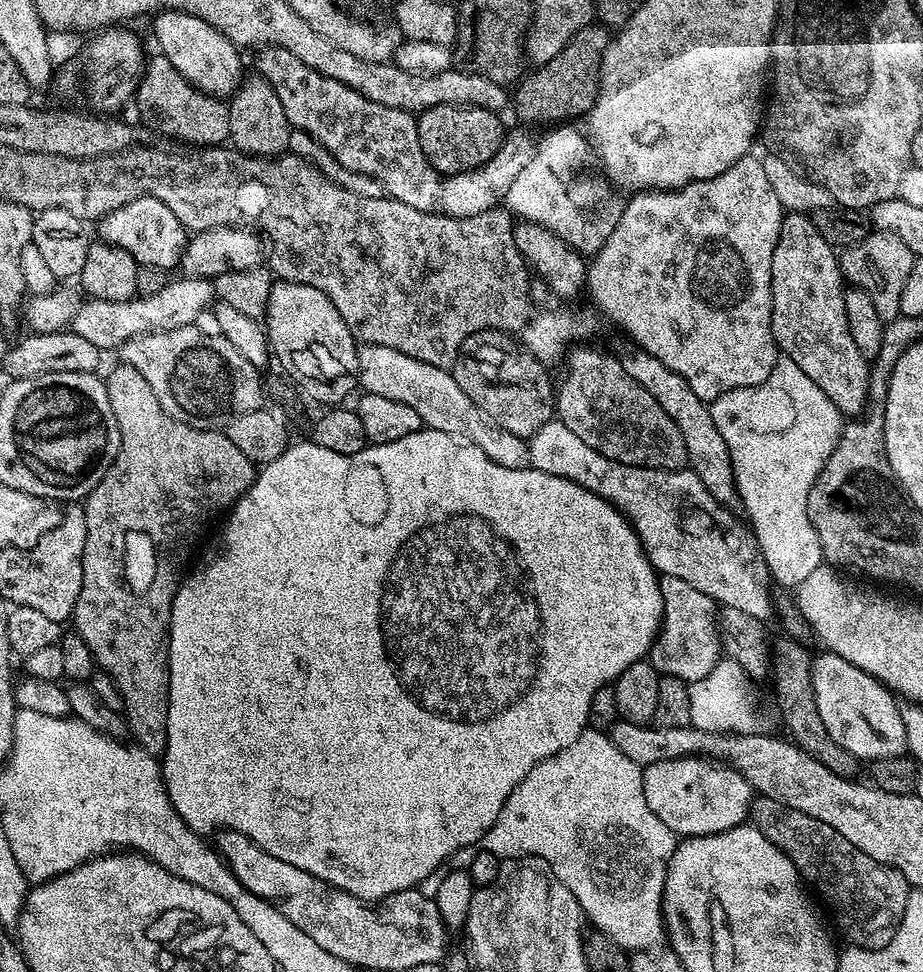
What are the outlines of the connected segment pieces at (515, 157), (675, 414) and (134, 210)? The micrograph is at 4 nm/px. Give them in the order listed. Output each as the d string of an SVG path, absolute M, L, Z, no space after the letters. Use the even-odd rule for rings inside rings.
M509 131L502 146L482 166L472 168L469 172L454 172L445 175L440 182L438 208L443 215L454 218L466 218L482 214L497 207L508 192L513 191L516 179L524 172L524 167L532 160L532 140L524 132Z
M647 354L635 355L623 357L622 363L626 374L630 374L630 378L634 378L636 384L646 386L646 390L650 390L650 394L654 394L658 406L662 406L662 410L666 410L666 414L670 414L670 418L674 418L674 422L678 426L678 430L682 430L682 438L686 442L688 464L691 471L695 472L707 485L724 484L727 477L726 471L728 471L729 450L726 450L725 438L718 434L718 426L714 426L711 407L705 400L698 398L698 394L694 394L694 390L690 390L686 378L682 378L682 374L674 374L674 370L667 368L658 358Z
M135 196L130 202L116 204L113 212L99 217L99 239L103 243L121 248L135 258L139 265L162 266L169 270L175 269L184 256L184 247L190 239L189 233L174 218L170 206L158 202L158 198Z

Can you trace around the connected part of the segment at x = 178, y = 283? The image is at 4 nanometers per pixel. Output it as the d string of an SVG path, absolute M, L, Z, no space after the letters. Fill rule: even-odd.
M205 277L171 279L158 295L135 297L126 301L89 299L81 303L72 318L71 331L85 338L99 351L119 349L126 341L151 332L168 331L193 325L199 314L207 311L215 299L215 287Z

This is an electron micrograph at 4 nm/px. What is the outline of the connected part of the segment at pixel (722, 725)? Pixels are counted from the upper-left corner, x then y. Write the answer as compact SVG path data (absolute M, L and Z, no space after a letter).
M729 658L721 659L719 664L713 664L710 674L706 678L691 681L688 693L690 694L691 727L710 730L711 732L737 732L738 734L754 734L761 731L760 716L756 713L756 700L748 689L749 681L738 662Z

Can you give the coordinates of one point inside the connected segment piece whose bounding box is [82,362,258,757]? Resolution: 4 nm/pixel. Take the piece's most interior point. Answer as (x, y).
(167, 477)

